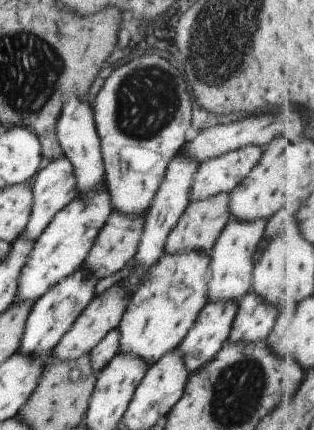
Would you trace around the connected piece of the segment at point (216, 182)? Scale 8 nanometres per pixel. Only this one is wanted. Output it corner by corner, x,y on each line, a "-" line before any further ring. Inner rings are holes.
246,145
242,148
206,159
198,164
189,188
189,202
208,198
218,193
230,193
231,190
252,170
262,151
258,145

